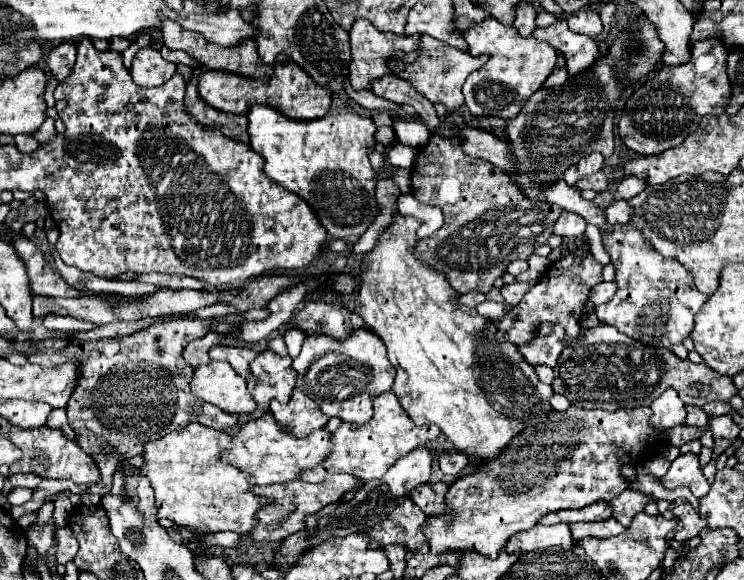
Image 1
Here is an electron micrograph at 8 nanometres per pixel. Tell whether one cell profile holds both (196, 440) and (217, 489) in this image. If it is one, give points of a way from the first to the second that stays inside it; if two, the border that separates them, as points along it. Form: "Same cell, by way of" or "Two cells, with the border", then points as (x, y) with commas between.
Same cell, by way of (204, 464)

